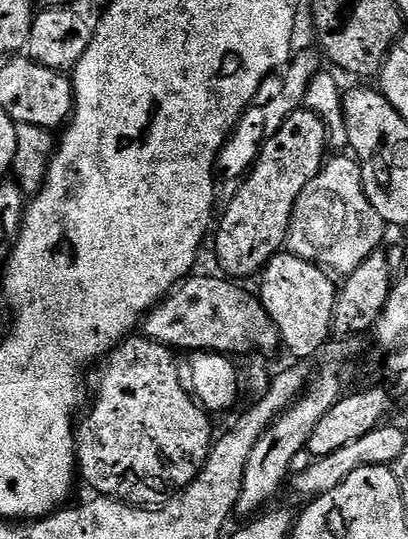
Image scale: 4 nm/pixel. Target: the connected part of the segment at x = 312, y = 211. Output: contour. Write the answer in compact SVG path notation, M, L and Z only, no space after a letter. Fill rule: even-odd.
M354 157L328 159L319 174L307 182L305 190L289 219L288 243L293 255L307 253L307 259L313 264L346 276L382 247L387 225L362 188L362 170ZM308 232L309 244L305 241Z

